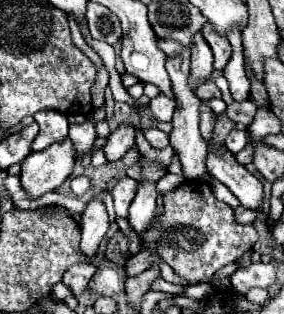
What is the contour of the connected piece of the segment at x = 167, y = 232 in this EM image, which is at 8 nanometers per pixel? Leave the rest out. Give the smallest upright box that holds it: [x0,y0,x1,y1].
[142,180,258,284]

